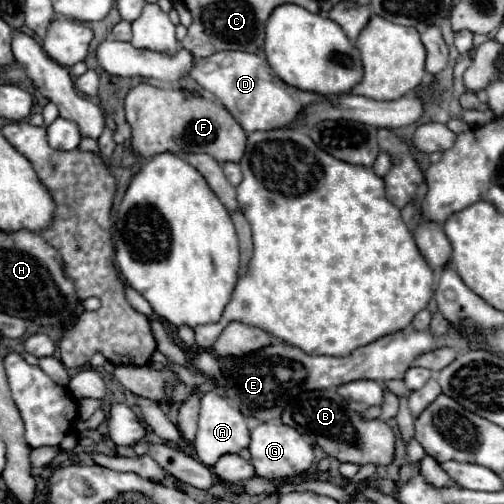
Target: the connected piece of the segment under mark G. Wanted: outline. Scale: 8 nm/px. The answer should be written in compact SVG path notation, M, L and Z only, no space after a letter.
M261 423L251 431L251 463L259 477L263 479L287 479L295 475L303 475L313 467L315 451L313 443L297 433L293 427L287 427L283 423Z

